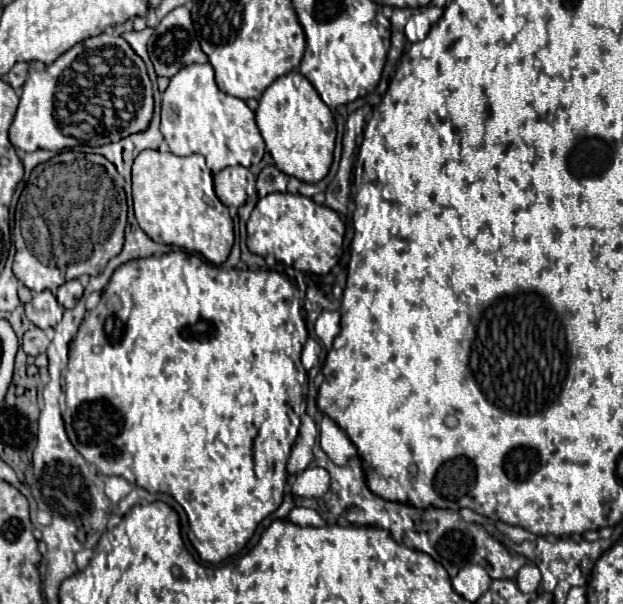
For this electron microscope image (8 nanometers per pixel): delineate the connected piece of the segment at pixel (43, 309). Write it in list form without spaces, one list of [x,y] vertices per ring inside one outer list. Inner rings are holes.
[[[52,291],[34,293],[34,299],[24,307],[26,307],[26,317],[40,329],[54,327],[64,313],[64,307],[56,301]]]

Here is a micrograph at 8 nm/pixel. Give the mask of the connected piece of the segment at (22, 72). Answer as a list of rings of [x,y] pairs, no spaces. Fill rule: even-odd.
[[[16,63],[16,65],[10,69],[10,73],[6,75],[6,81],[12,85],[12,89],[14,89],[16,93],[20,93],[20,87],[24,85],[26,75],[28,75],[28,63]]]

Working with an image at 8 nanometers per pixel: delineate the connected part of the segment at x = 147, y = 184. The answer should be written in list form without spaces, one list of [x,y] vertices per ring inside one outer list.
[[[142,151],[132,165],[132,199],[134,199],[134,213],[138,225],[156,243],[174,245],[190,253],[200,253],[206,261],[214,265],[222,265],[228,259],[235,241],[233,220],[228,207],[216,197],[213,173],[208,169],[202,155],[178,157],[174,153]]]

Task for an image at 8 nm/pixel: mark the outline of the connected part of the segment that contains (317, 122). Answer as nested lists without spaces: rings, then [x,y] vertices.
[[[292,71],[278,77],[260,97],[256,123],[266,141],[266,151],[282,173],[304,183],[318,183],[328,175],[336,141],[336,123],[332,111],[318,99],[318,93],[304,75]]]

